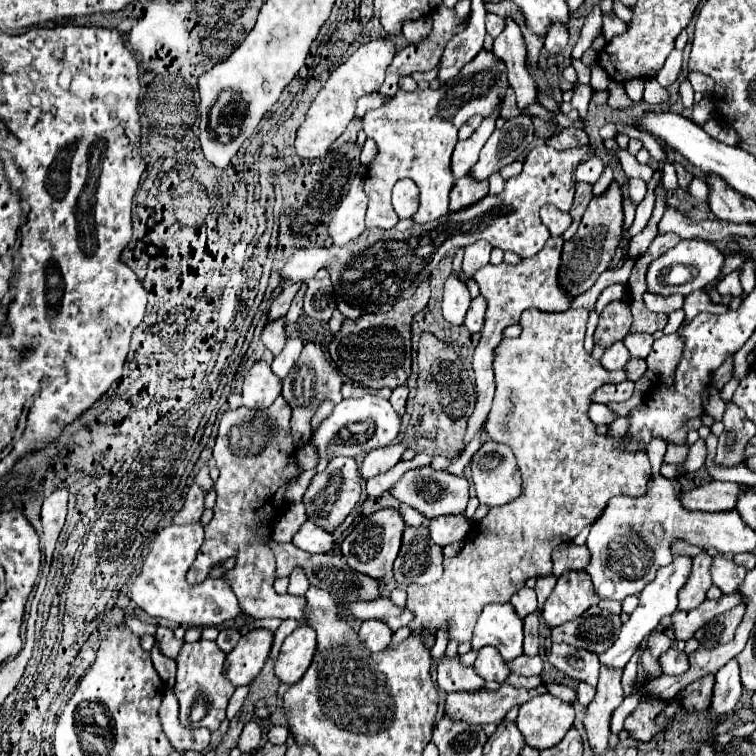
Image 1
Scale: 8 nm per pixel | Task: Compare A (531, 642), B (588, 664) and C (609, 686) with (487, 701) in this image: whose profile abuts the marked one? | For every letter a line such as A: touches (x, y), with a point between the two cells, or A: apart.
A: apart
B: apart
C: apart

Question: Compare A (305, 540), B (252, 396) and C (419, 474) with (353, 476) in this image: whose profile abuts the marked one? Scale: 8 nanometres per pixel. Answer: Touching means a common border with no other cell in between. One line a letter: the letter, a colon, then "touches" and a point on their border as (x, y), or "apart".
A: touches (319, 526)
B: apart
C: apart

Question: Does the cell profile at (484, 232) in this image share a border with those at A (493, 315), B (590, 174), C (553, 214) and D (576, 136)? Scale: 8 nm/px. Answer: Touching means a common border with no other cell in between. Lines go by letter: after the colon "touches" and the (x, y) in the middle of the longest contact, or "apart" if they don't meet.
A: touches (537, 251)
B: touches (574, 173)
C: touches (541, 219)
D: touches (564, 148)

